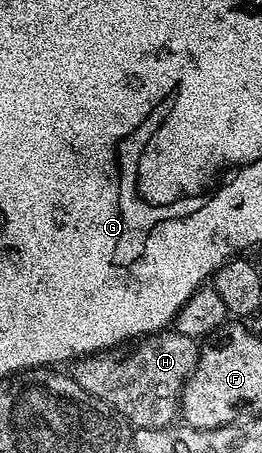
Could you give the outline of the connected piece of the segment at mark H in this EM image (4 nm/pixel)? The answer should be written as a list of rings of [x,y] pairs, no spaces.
[[[165,330],[141,339],[136,346],[133,352],[126,353],[121,360],[115,360],[112,357],[115,355],[112,354],[100,354],[95,358],[77,358],[71,361],[70,375],[78,382],[78,386],[82,386],[82,390],[90,390],[90,394],[117,408],[129,425],[136,428],[160,428],[171,425],[181,411],[180,397],[200,365],[201,345],[186,334]]]

